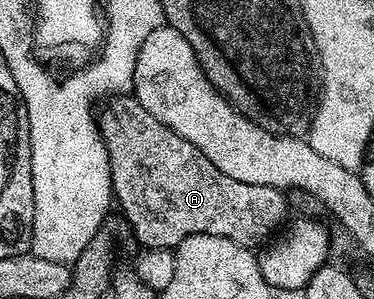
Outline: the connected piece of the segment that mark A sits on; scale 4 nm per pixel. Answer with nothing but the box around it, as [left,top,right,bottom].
[96,95,288,250]

